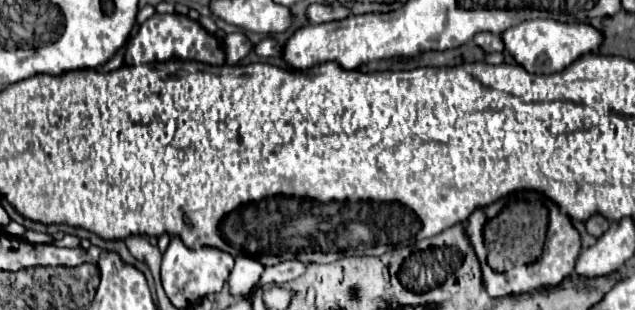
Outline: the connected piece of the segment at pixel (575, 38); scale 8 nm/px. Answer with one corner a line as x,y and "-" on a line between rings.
530,19
522,21
516,27
506,29
500,39
506,45
506,51
530,73
548,75
566,69
570,63
574,63
578,57
598,51
602,43
600,31
596,31
592,25
586,23
558,23
554,19

